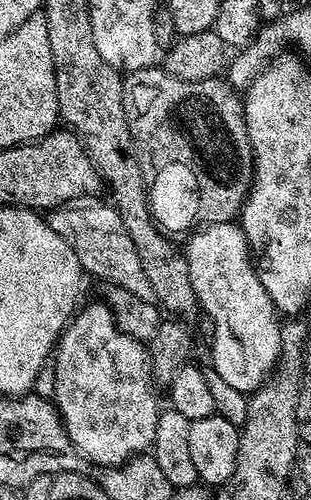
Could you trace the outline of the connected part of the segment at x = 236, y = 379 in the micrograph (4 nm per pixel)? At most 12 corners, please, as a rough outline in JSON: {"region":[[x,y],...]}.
{"region":[[241,224],[195,228],[192,291],[210,357],[247,395],[282,356],[280,314]]}

